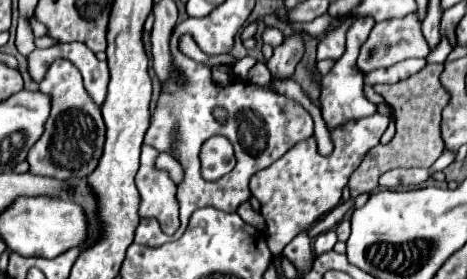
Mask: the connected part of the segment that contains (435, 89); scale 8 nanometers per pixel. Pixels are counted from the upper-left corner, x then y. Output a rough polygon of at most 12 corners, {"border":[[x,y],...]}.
{"border":[[443,63],[373,89],[397,133],[367,151],[351,203],[395,167],[431,167],[443,153]]}

